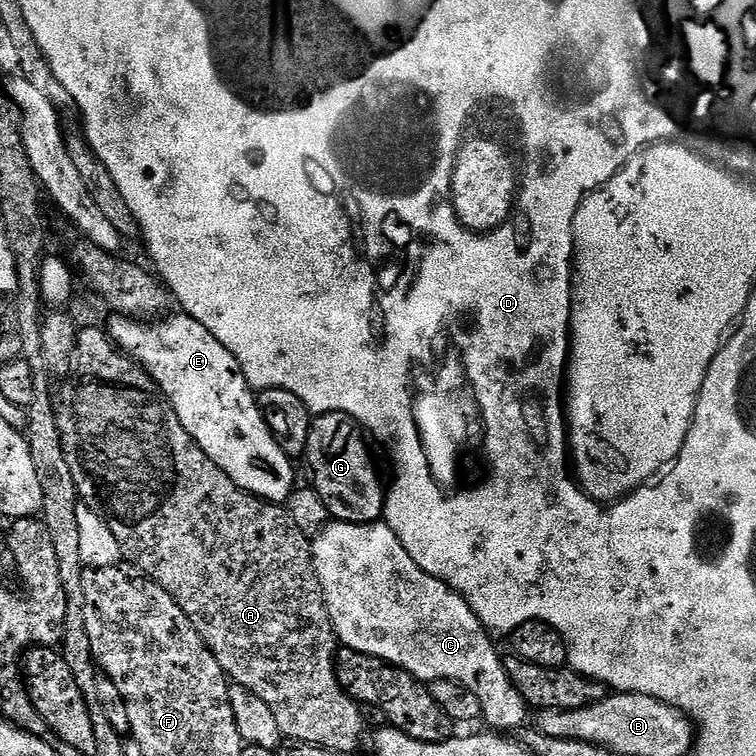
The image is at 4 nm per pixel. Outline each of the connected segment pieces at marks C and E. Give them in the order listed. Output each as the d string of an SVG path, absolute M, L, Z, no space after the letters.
M330 522L312 540L312 559L316 562L316 574L324 589L324 599L328 602L332 627L336 629L339 643L345 649L377 656L388 664L405 668L417 680L453 680L466 686L481 699L483 715L496 727L493 729L520 728L527 722L530 706L522 706L522 698L518 698L521 689L514 683L510 672L504 669L504 664L492 645L493 637L480 615L451 584L427 572L408 554L406 547L386 522Z
M121 314L113 315L111 339L148 371L152 381L164 391L168 401L172 403L182 426L194 438L196 445L240 489L272 503L285 503L296 488L295 463L270 430L264 412L260 409L257 393L253 385L248 383L245 369L241 368L234 354L230 354L230 350L226 350L226 346L218 342L218 338L214 338L214 334L206 326L199 324L193 316L172 315L165 315L155 322L145 322L143 319Z

